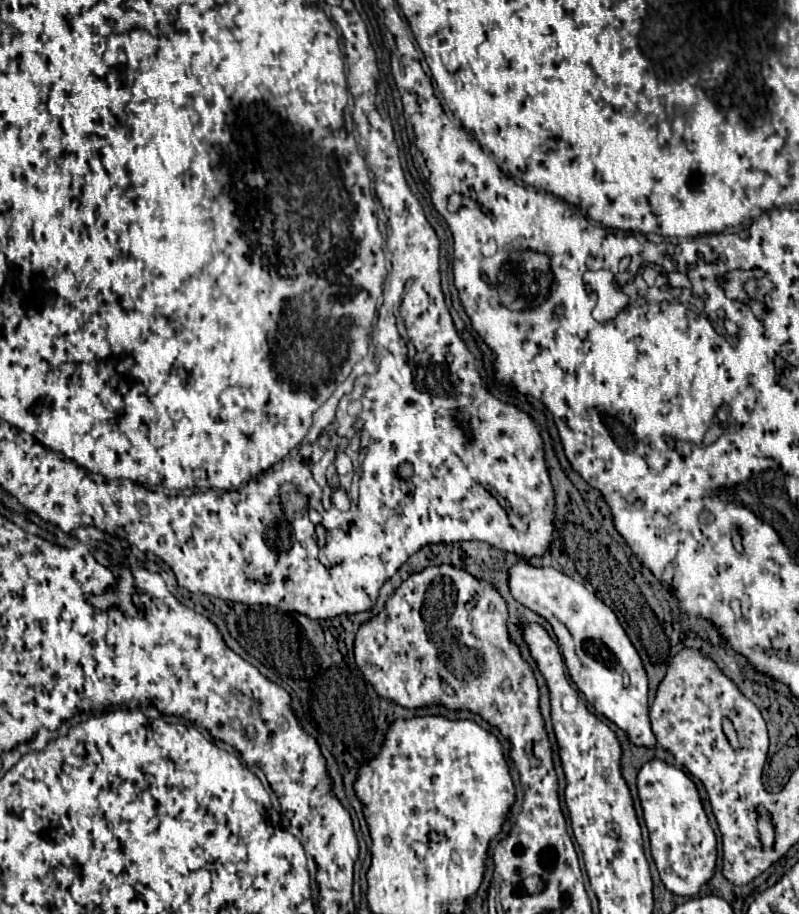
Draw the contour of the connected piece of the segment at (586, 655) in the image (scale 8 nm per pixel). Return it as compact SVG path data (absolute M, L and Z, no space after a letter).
M520 560L508 568L506 574L510 594L552 624L568 672L596 712L624 730L634 746L654 748L656 738L648 720L648 678L640 664L640 656L624 634L616 614L586 590L586 586L580 586L580 582L556 568L536 568L526 560Z

